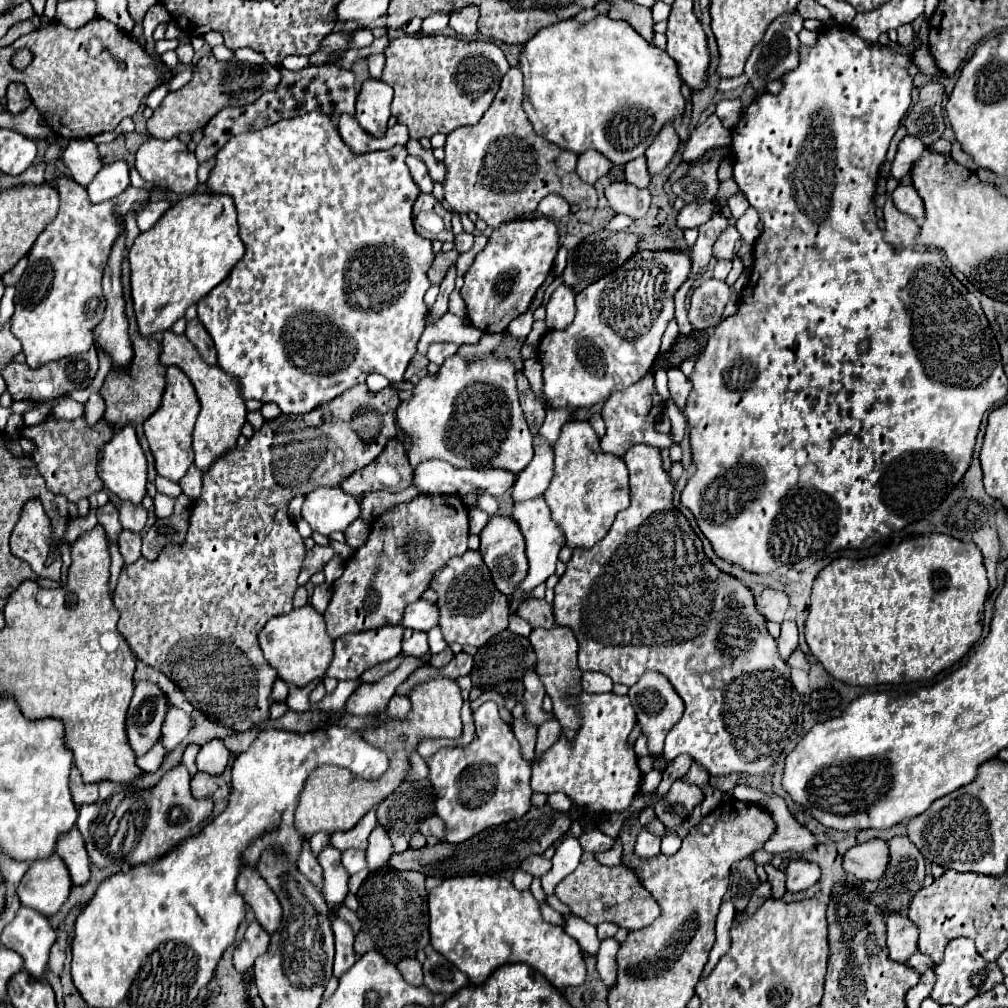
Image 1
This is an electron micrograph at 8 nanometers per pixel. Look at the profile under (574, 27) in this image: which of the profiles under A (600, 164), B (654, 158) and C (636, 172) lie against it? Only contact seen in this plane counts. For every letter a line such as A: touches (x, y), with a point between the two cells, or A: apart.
A: touches (599, 153)
B: touches (655, 137)
C: touches (635, 158)

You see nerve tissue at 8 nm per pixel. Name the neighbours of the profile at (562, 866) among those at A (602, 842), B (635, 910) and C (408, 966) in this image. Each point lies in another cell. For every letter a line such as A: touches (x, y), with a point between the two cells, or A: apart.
A: touches (580, 845)
B: touches (569, 874)
C: apart

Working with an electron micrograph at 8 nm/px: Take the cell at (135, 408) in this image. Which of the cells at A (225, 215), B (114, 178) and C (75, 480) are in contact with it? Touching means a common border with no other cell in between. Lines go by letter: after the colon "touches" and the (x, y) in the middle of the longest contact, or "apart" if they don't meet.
A: touches (139, 330)
B: apart
C: touches (109, 422)

